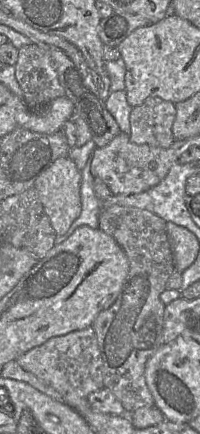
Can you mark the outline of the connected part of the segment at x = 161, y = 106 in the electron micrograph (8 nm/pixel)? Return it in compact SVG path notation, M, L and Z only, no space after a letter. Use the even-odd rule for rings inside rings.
M149 97L130 113L130 140L138 145L167 149L173 142L172 126L175 104L158 97Z

